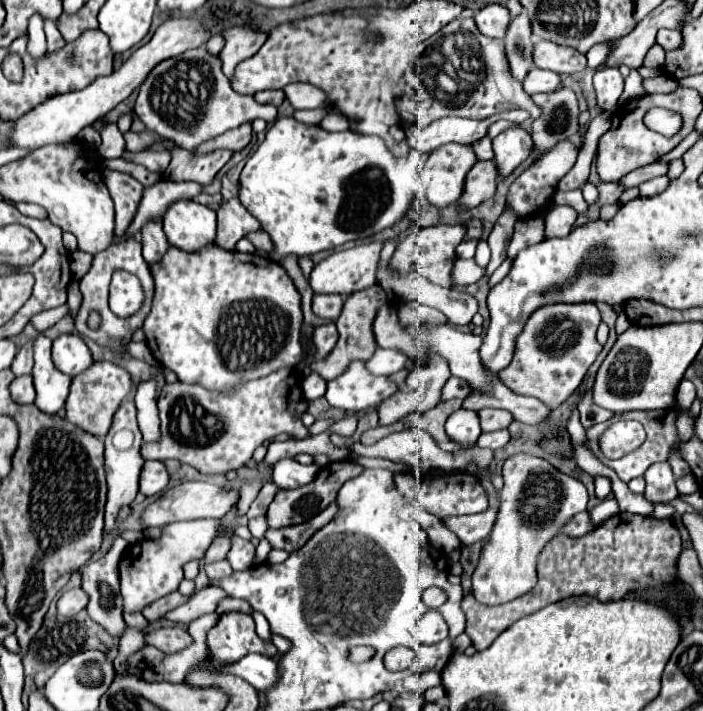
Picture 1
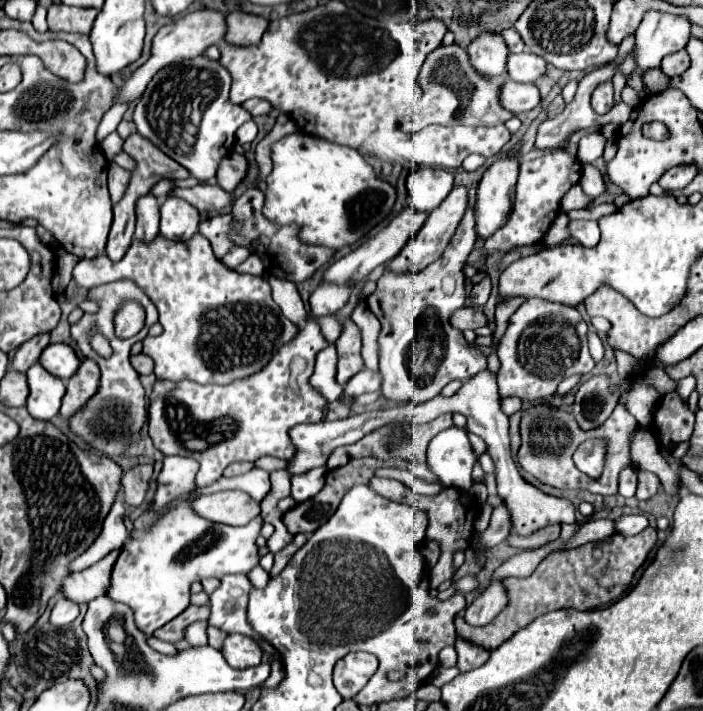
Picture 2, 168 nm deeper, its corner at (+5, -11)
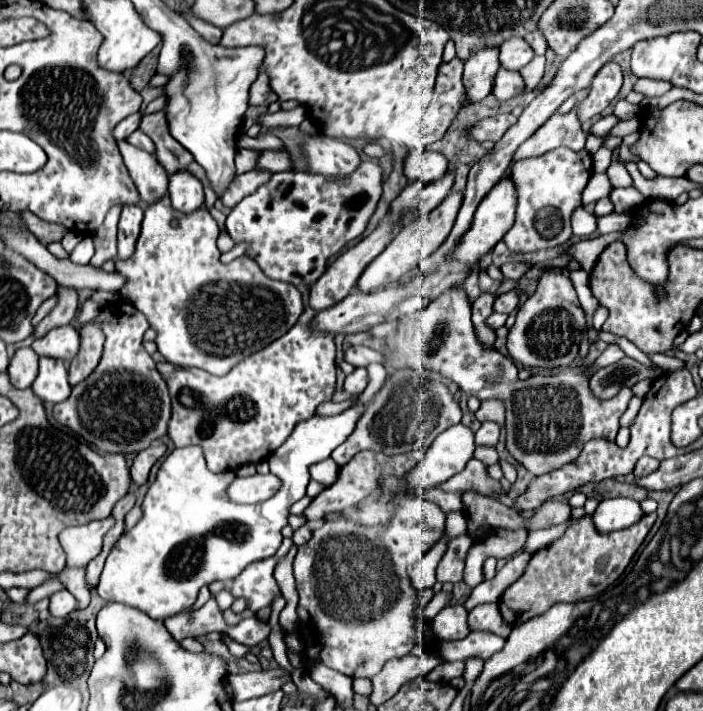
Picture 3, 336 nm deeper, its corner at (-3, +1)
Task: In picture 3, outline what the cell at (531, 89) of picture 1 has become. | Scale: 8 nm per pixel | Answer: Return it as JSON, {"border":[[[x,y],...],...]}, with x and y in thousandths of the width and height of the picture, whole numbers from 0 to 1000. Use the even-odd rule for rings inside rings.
{"border":[[[713,96],[704,107],[704,115],[707,118],[701,121],[701,135],[707,135],[707,141],[727,141],[747,129],[747,113],[738,101]]]}

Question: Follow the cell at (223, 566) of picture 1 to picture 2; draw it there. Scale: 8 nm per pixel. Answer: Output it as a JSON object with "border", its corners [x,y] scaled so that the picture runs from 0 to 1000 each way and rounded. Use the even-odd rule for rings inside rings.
{"border":[[[329,807],[314,816],[314,824],[300,835],[297,855],[300,855],[300,880],[309,880],[326,892],[340,889],[370,902],[370,910],[384,921],[391,911],[368,892],[363,892],[351,878],[351,841],[357,830],[357,819],[351,807]]]}

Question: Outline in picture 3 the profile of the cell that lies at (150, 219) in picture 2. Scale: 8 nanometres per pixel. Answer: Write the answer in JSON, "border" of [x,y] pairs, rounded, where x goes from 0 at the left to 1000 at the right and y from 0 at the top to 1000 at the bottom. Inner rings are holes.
{"border":[[[178,197],[169,200],[169,211],[172,211],[178,233],[181,233],[186,250],[189,250],[189,256],[195,262],[201,284],[206,290],[220,287],[232,276],[238,276],[240,248],[232,239],[232,233],[220,225],[218,217],[203,214],[198,208],[189,208]]]}

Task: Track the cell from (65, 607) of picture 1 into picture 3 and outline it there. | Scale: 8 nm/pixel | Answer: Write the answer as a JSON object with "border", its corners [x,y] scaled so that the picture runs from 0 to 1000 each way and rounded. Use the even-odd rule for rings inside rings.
{"border":[[[84,830],[84,833],[78,833],[78,835],[73,838],[70,861],[84,869],[84,866],[101,864],[101,861],[107,858],[107,852],[110,852],[107,838],[101,838],[101,833],[95,833],[95,830]]]}

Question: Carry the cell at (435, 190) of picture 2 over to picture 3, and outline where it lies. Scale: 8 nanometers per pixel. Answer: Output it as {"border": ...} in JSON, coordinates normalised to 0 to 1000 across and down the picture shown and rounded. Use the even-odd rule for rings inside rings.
{"border":[[[587,211],[576,225],[576,248],[599,259],[613,259],[613,253],[624,253],[624,248],[636,242],[636,236],[636,222],[627,214],[613,211]]]}

